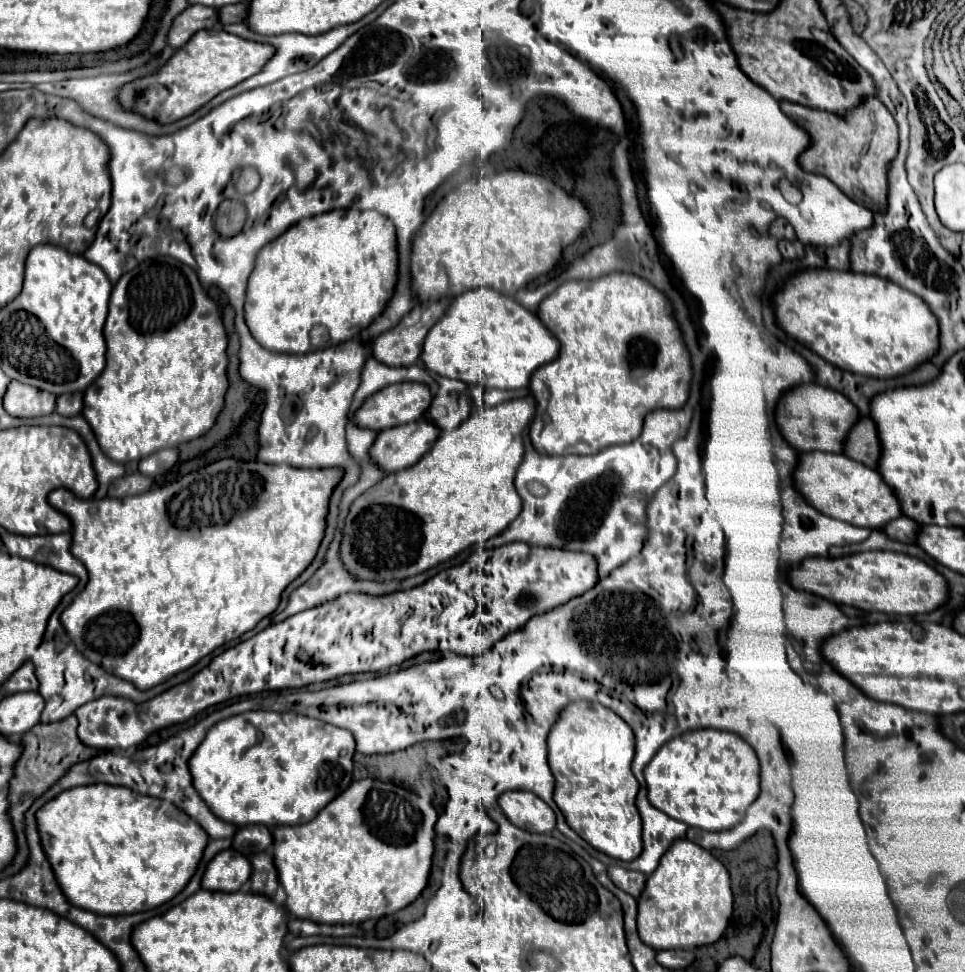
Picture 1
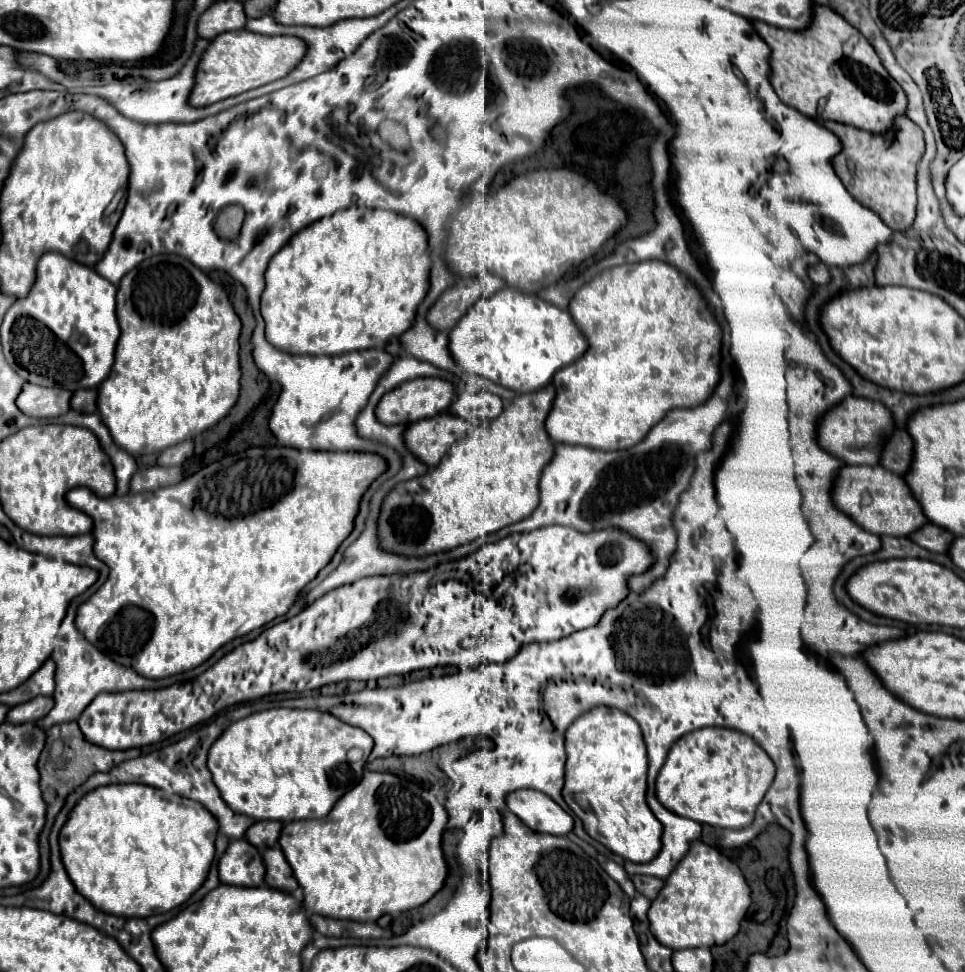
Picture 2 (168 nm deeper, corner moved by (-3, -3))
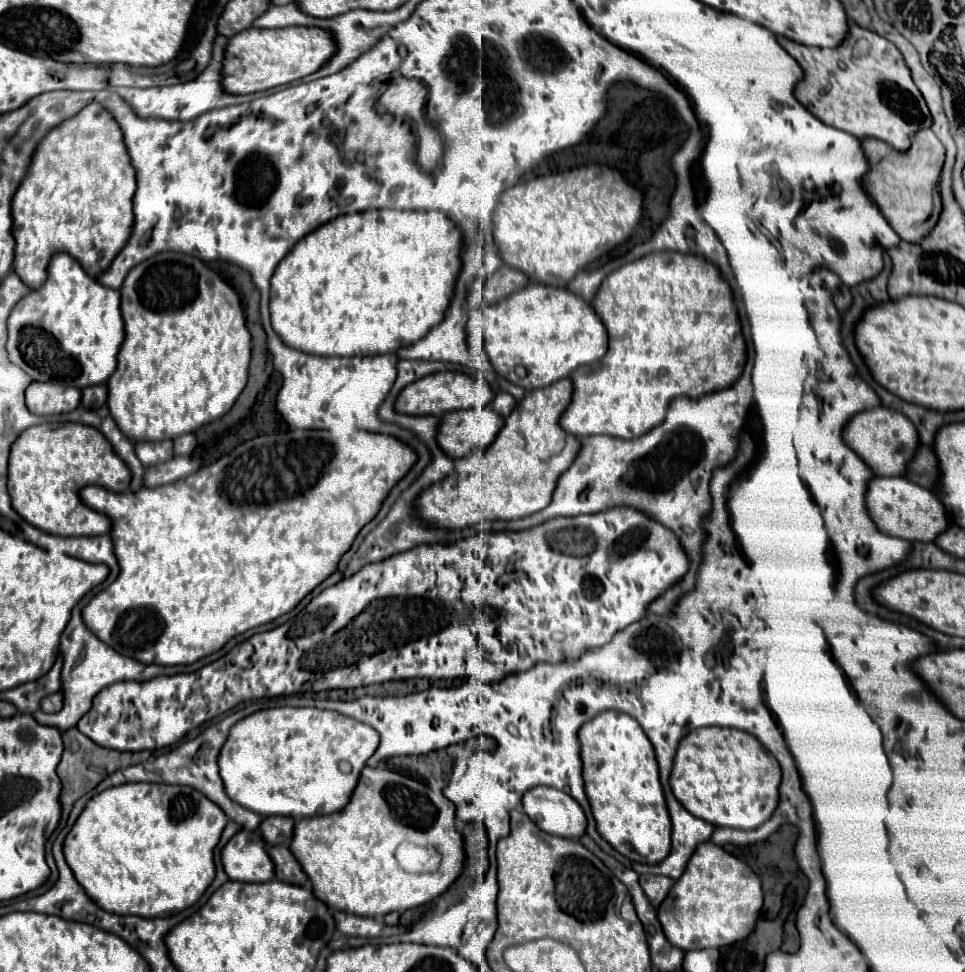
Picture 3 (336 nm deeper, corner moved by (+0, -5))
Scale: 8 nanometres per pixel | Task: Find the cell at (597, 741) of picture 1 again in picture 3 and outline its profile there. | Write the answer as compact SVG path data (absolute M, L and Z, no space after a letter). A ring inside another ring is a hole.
M617 710L601 712L581 726L579 744L585 794L597 822L597 832L619 854L633 862L661 862L671 850L671 820L659 782L653 746L637 720Z

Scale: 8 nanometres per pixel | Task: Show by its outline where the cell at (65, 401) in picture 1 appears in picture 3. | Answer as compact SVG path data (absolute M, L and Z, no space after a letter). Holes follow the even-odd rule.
M101 384L101 386L89 386L81 394L81 406L89 408L89 410L105 406L105 400L107 400L107 386L105 384Z

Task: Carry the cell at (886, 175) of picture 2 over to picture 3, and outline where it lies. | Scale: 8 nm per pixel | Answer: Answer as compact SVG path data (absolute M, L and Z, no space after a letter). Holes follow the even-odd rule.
M919 130L913 134L911 146L903 152L873 138L863 138L861 148L869 162L869 170L861 180L863 190L879 206L901 240L919 242L923 234L927 234L935 226L941 212L941 198L937 188L939 172L945 160L941 142L931 130Z

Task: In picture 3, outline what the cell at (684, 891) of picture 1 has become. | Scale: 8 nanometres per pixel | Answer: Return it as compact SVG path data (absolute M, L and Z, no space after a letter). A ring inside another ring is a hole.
M701 842L687 868L659 904L657 918L665 938L681 948L719 948L747 938L761 910L761 882L739 858L727 854L713 842Z

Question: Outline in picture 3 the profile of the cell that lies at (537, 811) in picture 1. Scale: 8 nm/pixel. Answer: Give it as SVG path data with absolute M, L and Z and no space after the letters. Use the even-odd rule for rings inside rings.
M531 788L523 794L521 804L523 812L547 834L565 838L581 838L585 834L587 818L581 806L561 790Z

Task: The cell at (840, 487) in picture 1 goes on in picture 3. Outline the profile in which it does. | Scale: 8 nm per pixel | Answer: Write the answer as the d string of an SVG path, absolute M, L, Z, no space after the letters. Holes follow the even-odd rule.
M871 478L869 488L865 492L865 506L869 510L871 520L883 534L903 538L903 540L919 540L919 542L933 542L947 526L947 514L933 492L921 488L907 478Z

